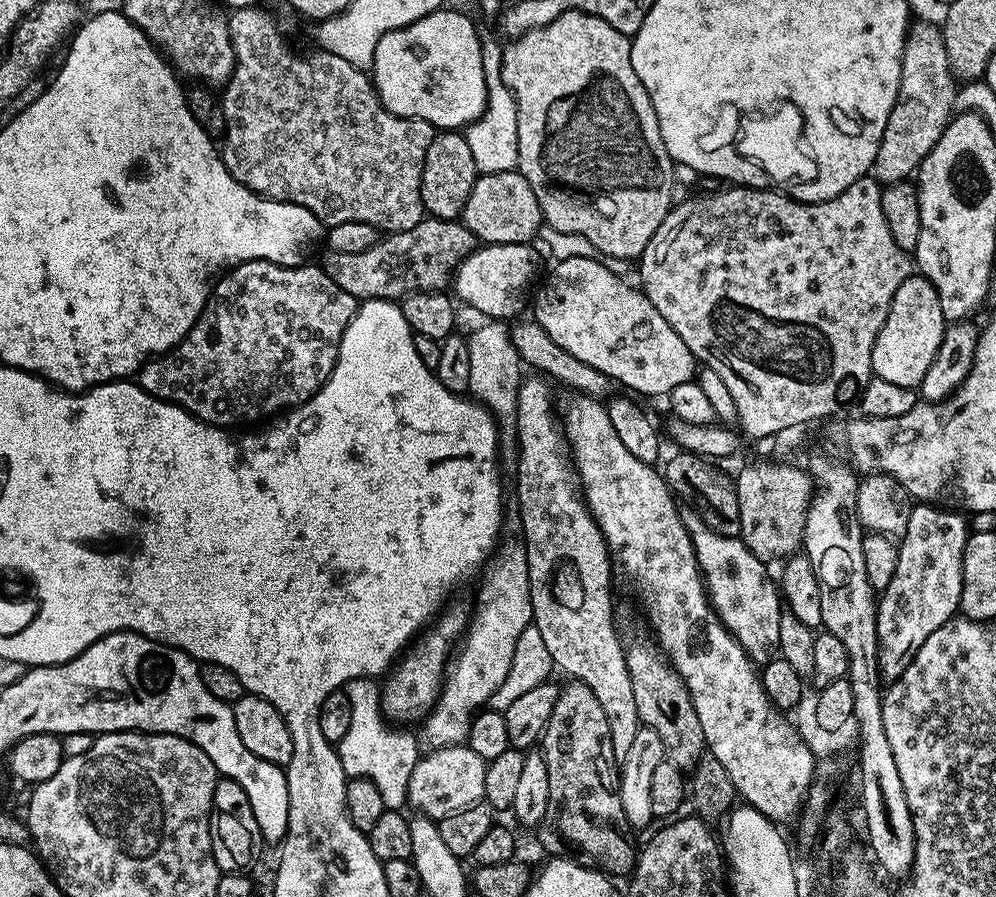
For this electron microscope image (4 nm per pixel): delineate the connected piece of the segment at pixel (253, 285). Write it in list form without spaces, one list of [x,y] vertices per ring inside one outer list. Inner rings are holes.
[[[251,260],[225,272],[217,280],[216,287],[212,289],[212,295],[208,298],[208,304],[194,322],[194,326],[185,334],[184,339],[171,352],[167,353],[163,359],[153,358],[140,369],[138,373],[140,388],[146,390],[152,396],[161,396],[164,400],[171,400],[173,404],[178,405],[179,408],[185,408],[191,416],[196,417],[198,420],[205,420],[208,424],[217,426],[232,426],[228,424],[244,424],[247,420],[260,420],[263,416],[270,415],[271,412],[280,414],[285,410],[299,408],[300,405],[306,403],[330,378],[340,353],[342,334],[349,322],[354,318],[358,307],[358,300],[336,286],[321,267],[308,267],[287,268],[269,260]]]

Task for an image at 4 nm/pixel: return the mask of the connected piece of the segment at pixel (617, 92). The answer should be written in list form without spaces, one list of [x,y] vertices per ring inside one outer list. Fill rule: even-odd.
[[[566,12],[541,28],[515,37],[509,44],[503,49],[501,72],[505,86],[512,91],[517,104],[517,165],[526,182],[530,182],[534,198],[538,198],[544,224],[568,235],[581,235],[582,238],[588,239],[603,257],[613,256],[616,260],[635,261],[644,253],[650,238],[654,238],[658,226],[662,226],[666,214],[674,206],[672,191],[676,188],[677,169],[674,167],[672,155],[666,150],[666,142],[662,142],[662,130],[658,126],[658,114],[654,114],[654,102],[650,102],[650,94],[646,86],[642,86],[642,78],[634,74],[634,62],[630,62],[631,39],[614,30],[610,22],[602,22],[602,18],[585,12]]]

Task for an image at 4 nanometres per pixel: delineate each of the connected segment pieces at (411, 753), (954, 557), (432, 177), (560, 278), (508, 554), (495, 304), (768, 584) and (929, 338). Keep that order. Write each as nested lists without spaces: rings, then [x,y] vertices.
[[[367,676],[354,678],[346,685],[350,698],[350,730],[346,730],[346,738],[342,738],[338,751],[345,777],[361,776],[374,782],[382,794],[385,809],[400,810],[408,803],[410,774],[421,758],[422,748],[418,740],[416,745],[415,738],[408,733],[411,731],[386,722],[380,708],[380,689],[381,685]]]
[[[920,502],[913,507],[910,522],[906,526],[906,534],[899,541],[898,566],[894,570],[894,578],[890,578],[890,586],[879,593],[876,606],[876,658],[881,677],[891,682],[898,679],[910,666],[914,654],[918,654],[918,646],[938,630],[938,626],[957,615],[962,596],[962,560],[964,547],[970,535],[970,527],[956,512],[947,512],[944,508],[935,508],[932,502]]]
[[[460,130],[437,131],[436,137],[430,142],[430,150],[426,150],[422,166],[420,197],[425,213],[438,220],[459,221],[464,214],[466,198],[470,198],[470,190],[474,190],[477,175],[473,151],[465,133]]]
[[[574,257],[557,261],[554,268],[543,277],[532,300],[534,322],[542,326],[554,344],[566,350],[580,362],[593,366],[611,381],[616,381],[630,389],[631,393],[646,396],[671,395],[678,385],[693,381],[698,370],[694,354],[687,342],[668,322],[659,305],[650,302],[639,289],[634,290],[619,278],[597,257]]]
[[[519,535],[507,536],[497,543],[483,569],[484,581],[476,596],[476,612],[474,608],[462,643],[446,669],[444,685],[440,688],[436,703],[423,721],[423,743],[428,743],[429,749],[449,748],[467,741],[472,719],[491,701],[494,690],[502,686],[506,674],[510,672],[518,637],[526,626],[533,624],[526,546]]]
[[[484,244],[477,247],[454,269],[455,299],[461,305],[469,304],[484,318],[496,322],[511,321],[516,318],[511,316],[529,307],[534,285],[541,275],[539,251],[541,249],[532,244]]]
[[[695,511],[683,513],[684,526],[696,548],[700,579],[708,593],[708,603],[724,623],[753,665],[763,666],[773,659],[779,642],[779,618],[782,597],[775,579],[768,577],[769,565],[754,558],[747,546],[735,536],[722,536],[705,526]]]
[[[908,276],[906,282],[898,286],[890,302],[886,322],[882,322],[882,330],[878,330],[878,338],[872,351],[874,375],[886,378],[886,382],[895,382],[897,386],[919,389],[922,378],[926,378],[926,370],[930,370],[930,362],[934,362],[934,354],[938,354],[945,327],[938,290],[934,290],[925,276]]]

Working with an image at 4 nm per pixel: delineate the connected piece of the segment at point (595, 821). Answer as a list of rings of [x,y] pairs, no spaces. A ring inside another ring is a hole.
[[[569,679],[567,683],[561,687],[558,702],[554,702],[550,722],[544,728],[542,737],[546,774],[550,774],[550,806],[546,806],[546,818],[542,818],[538,829],[540,844],[546,851],[552,852],[548,854],[553,857],[571,858],[587,867],[608,874],[617,872],[627,877],[636,866],[638,848],[628,841],[630,829],[622,810],[620,793],[614,783],[614,765],[617,761],[608,737],[606,713],[602,711],[598,698],[594,698],[594,690],[590,690],[590,686],[574,679]]]

